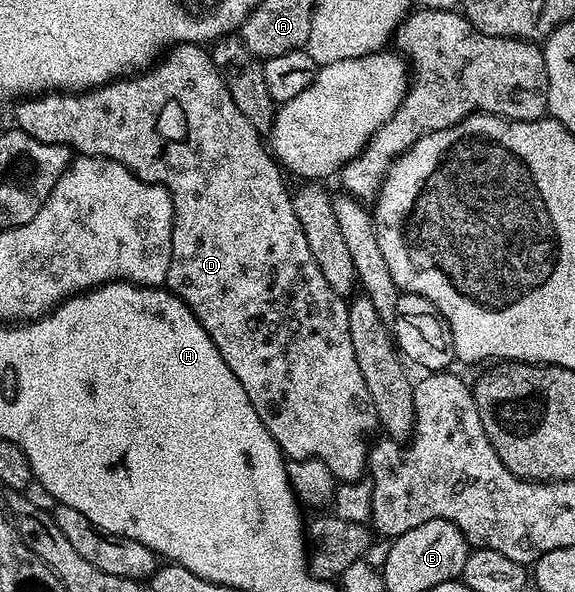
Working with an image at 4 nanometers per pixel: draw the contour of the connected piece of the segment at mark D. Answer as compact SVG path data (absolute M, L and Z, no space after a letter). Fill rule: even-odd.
M178 43L176 47L168 48L160 56L156 66L144 73L114 79L111 83L80 93L45 93L40 97L25 97L16 107L16 130L35 137L35 141L58 143L72 149L78 156L97 155L101 159L110 159L123 165L143 182L158 183L160 187L167 189L173 202L173 232L171 265L167 269L164 286L181 298L189 306L191 313L195 313L199 325L207 329L207 337L215 341L215 349L219 349L219 357L227 361L227 369L231 369L231 373L239 377L239 385L243 385L255 413L259 413L263 425L281 447L282 455L290 460L323 461L323 465L327 465L329 472L341 483L353 483L362 478L367 471L369 448L378 434L379 424L375 405L371 402L371 393L367 393L367 381L363 381L363 373L359 373L359 365L355 362L346 300L337 295L331 285L327 285L323 269L315 265L315 257L311 257L311 249L307 246L307 237L303 229L299 229L299 217L295 217L290 188L285 188L286 176L267 150L262 136L261 139L257 136L257 131L253 128L256 127L254 120L243 117L243 113L239 113L239 105L231 101L231 93L227 93L227 85L215 69L212 54L204 46L195 43Z

